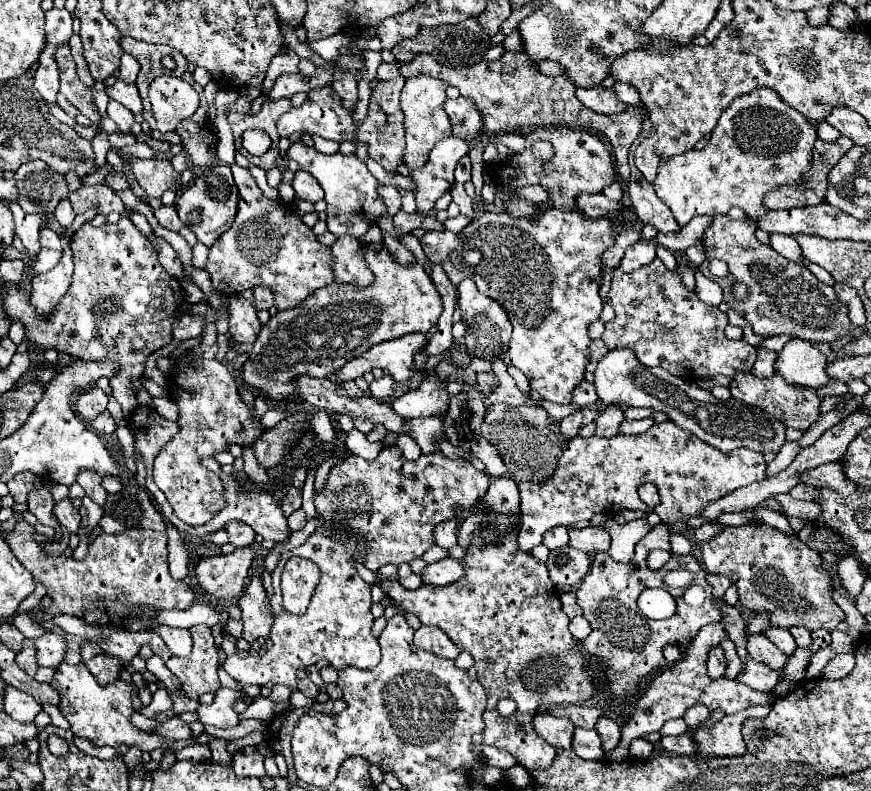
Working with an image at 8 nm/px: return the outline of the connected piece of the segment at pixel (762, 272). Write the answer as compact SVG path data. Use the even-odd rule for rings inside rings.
M726 214L714 216L712 224L704 232L702 246L706 252L706 260L700 264L700 272L720 284L724 292L724 302L738 314L742 314L752 324L754 334L762 338L788 334L792 338L832 344L834 340L846 336L852 330L852 322L848 318L848 306L838 300L834 288L820 282L806 266L790 262L782 258L776 250L772 250L772 246L762 244L754 236L754 232L754 218L746 216L742 220L732 220ZM714 258L728 264L728 276L714 278L710 274L708 262ZM736 280L750 286L750 296L746 300L732 300L732 282Z

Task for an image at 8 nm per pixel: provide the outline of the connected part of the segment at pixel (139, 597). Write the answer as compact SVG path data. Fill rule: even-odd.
M18 522L12 534L2 534L10 544L14 556L26 564L36 580L46 586L46 594L52 598L50 608L40 608L36 618L48 622L54 614L78 616L88 624L120 624L128 620L132 604L160 608L190 608L194 592L182 580L174 580L168 574L168 536L166 532L128 528L118 534L100 532L90 542L88 556L82 562L74 558L58 556L48 558L42 546L32 540L34 528L26 522Z

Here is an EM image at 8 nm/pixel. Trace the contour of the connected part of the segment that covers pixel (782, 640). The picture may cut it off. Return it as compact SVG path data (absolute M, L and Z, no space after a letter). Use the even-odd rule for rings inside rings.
M770 628L770 630L766 630L764 634L766 634L766 638L768 638L776 648L780 648L784 654L790 656L790 654L796 650L796 642L794 642L794 638L790 636L790 632L788 632L786 628Z

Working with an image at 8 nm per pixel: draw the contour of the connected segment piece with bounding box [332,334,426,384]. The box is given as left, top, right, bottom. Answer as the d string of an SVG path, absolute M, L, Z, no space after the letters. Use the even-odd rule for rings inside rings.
M406 334L382 344L376 344L368 352L364 352L358 360L352 360L342 368L332 382L342 384L348 380L354 380L358 376L364 376L372 368L382 368L392 374L392 378L398 384L408 384L414 376L412 364L414 364L414 354L426 344L426 334Z

